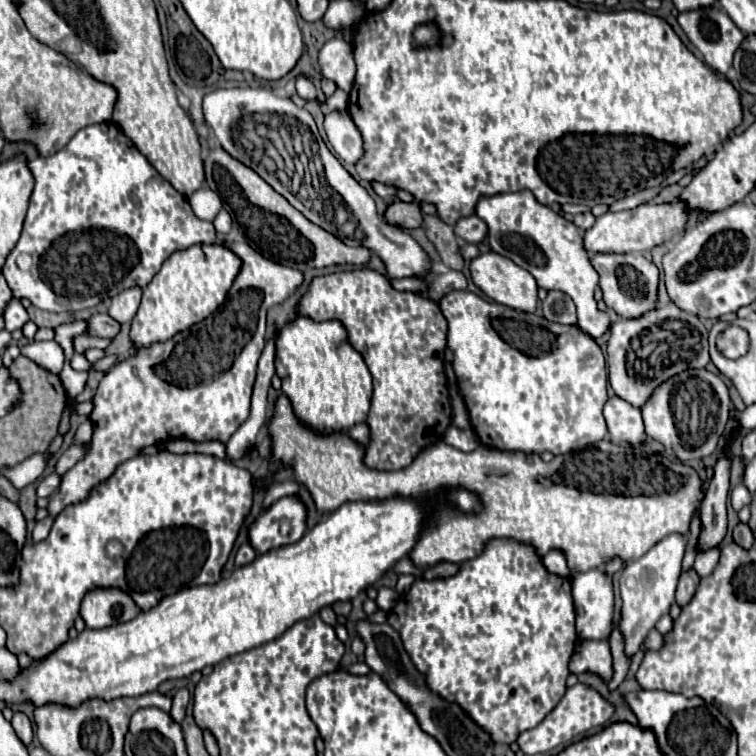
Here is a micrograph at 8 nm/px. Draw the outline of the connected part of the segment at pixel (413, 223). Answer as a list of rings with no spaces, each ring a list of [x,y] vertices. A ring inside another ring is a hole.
[[[392,203],[384,213],[386,223],[400,229],[416,229],[422,225],[422,213],[416,203]]]

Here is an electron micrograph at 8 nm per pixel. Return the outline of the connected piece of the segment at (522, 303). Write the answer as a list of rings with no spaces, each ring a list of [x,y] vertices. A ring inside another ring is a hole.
[[[486,251],[486,253],[480,253],[476,259],[472,259],[470,263],[470,275],[472,275],[472,281],[478,289],[482,289],[490,299],[494,299],[496,303],[502,303],[506,307],[512,307],[512,309],[518,309],[518,311],[528,311],[532,313],[536,309],[536,301],[538,301],[538,285],[534,281],[534,277],[518,267],[512,259],[496,253],[496,251]]]

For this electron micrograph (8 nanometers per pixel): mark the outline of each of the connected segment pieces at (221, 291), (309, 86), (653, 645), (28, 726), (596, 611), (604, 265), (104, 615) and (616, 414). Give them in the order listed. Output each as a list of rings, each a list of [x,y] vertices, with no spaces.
[[[224,243],[192,245],[188,249],[174,251],[154,279],[144,287],[140,309],[132,319],[132,341],[146,347],[154,341],[166,341],[174,337],[174,333],[206,319],[224,303],[240,269],[242,259]]]
[[[298,77],[298,81],[296,81],[296,93],[298,93],[302,99],[310,101],[310,99],[316,97],[316,87],[314,87],[314,83],[308,81],[306,77]]]
[[[652,629],[652,631],[646,635],[644,645],[646,645],[650,651],[660,651],[660,649],[664,647],[664,637],[662,637],[656,629]]]
[[[16,711],[14,717],[12,717],[12,727],[16,731],[16,735],[20,737],[20,741],[24,741],[26,745],[32,741],[32,721],[22,713],[22,711]]]
[[[590,569],[586,573],[572,573],[570,581],[580,639],[608,639],[614,611],[610,579],[602,569]]]
[[[592,253],[592,267],[600,275],[600,289],[604,301],[620,317],[640,317],[646,309],[654,309],[656,287],[658,287],[658,269],[640,253]]]
[[[96,587],[82,599],[80,615],[90,629],[104,629],[118,621],[130,621],[140,613],[132,597],[118,587]]]
[[[616,395],[606,401],[604,419],[608,425],[610,439],[614,443],[626,442],[634,447],[650,441],[646,435],[646,429],[644,429],[640,409],[636,409],[628,401],[622,401]]]

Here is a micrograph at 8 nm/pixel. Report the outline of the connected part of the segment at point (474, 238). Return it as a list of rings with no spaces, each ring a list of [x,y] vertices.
[[[470,215],[470,217],[460,219],[460,221],[454,225],[454,233],[456,233],[460,239],[468,241],[468,243],[480,243],[480,241],[486,237],[488,227],[486,227],[486,223],[484,223],[480,217]]]

